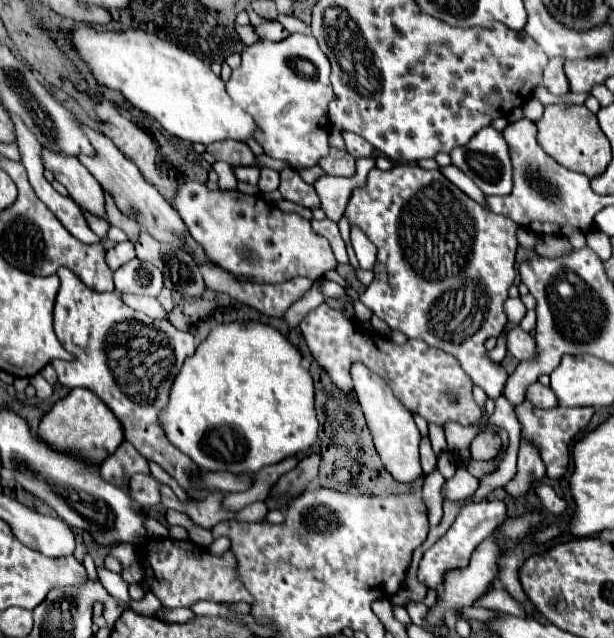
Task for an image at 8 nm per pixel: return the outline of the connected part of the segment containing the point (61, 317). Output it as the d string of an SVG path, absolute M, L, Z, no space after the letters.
M61 267L57 275L61 279L61 289L55 303L55 333L61 345L75 355L73 361L51 361L57 379L69 389L85 387L93 391L121 421L125 433L125 441L100 467L103 479L121 486L125 479L131 479L137 473L149 475L149 461L155 461L187 491L191 499L201 501L209 493L217 491L193 487L193 477L199 481L203 469L193 465L185 453L179 453L179 449L167 441L159 423L159 413L169 403L171 385L181 371L185 357L195 353L193 335L179 331L169 321L145 317L145 313L125 305L117 293L99 293L89 289L67 267Z

